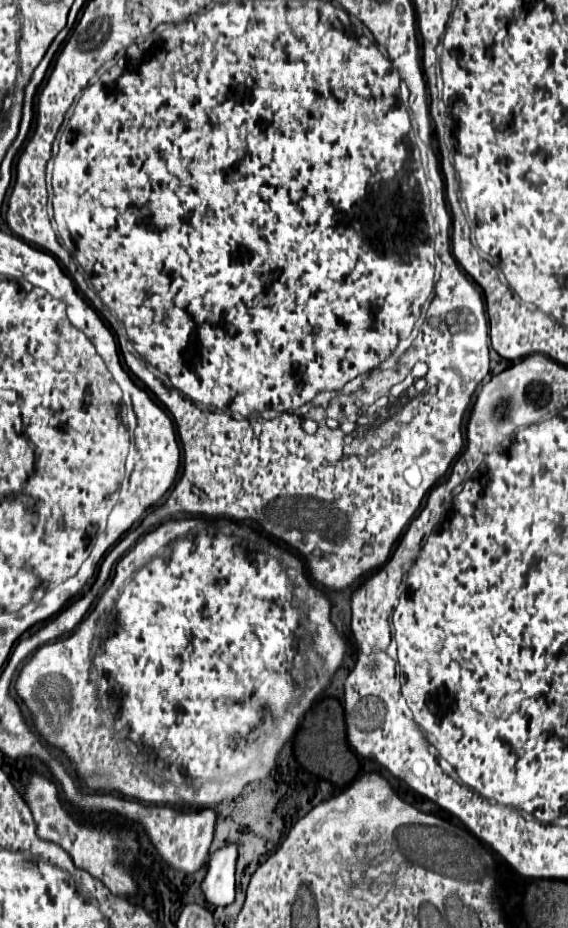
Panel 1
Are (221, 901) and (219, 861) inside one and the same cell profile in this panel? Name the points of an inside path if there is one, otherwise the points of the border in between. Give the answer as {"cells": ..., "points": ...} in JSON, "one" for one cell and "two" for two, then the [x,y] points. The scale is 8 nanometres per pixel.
{"cells":"one","points":[[212,886]]}

